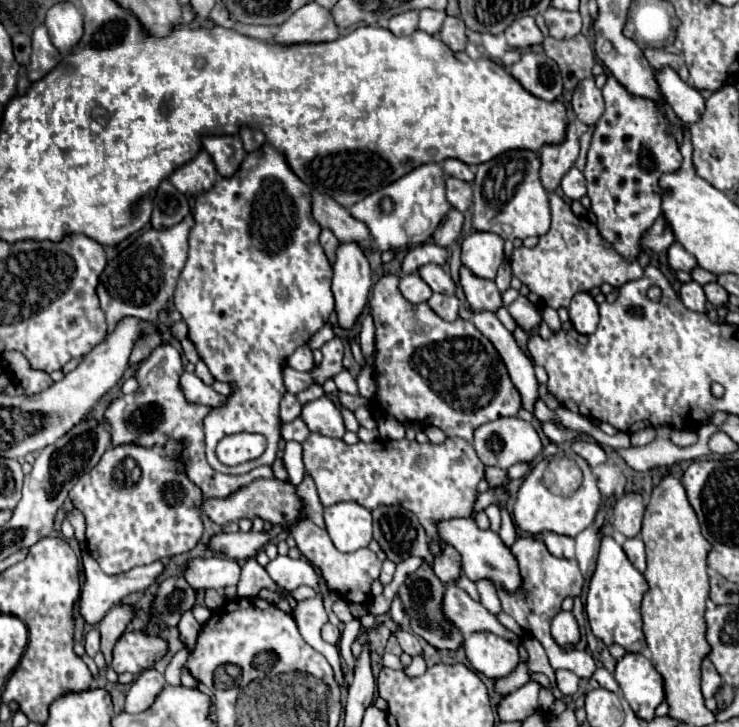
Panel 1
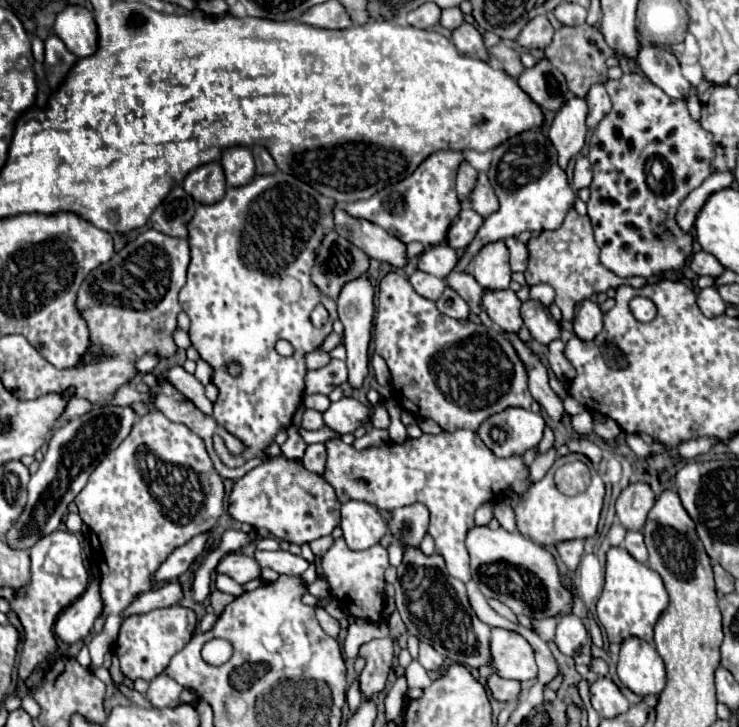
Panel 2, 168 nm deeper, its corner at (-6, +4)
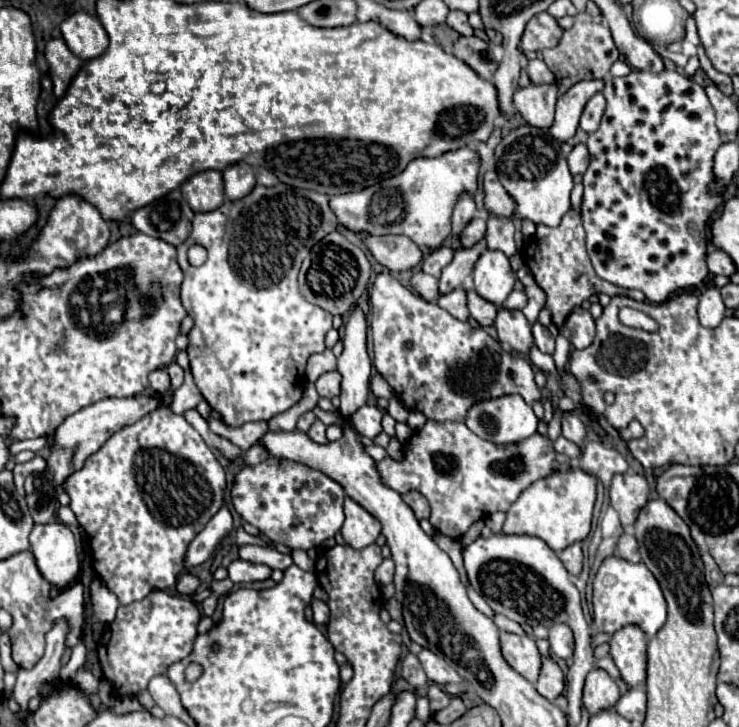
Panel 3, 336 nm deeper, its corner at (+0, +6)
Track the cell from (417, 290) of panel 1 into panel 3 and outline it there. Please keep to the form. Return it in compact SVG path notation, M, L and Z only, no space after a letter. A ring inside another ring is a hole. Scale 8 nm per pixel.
M418 270L418 272L412 274L410 284L428 302L436 302L436 298L440 296L440 292L438 292L438 280L434 276L430 276L430 274L424 274L424 272Z

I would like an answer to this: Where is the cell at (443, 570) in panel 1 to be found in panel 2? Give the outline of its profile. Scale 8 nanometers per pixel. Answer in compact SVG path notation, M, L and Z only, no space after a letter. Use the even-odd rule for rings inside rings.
M454 430L454 432L440 432L440 434L422 434L420 438L408 438L404 444L392 444L386 442L378 448L366 448L366 450L354 450L350 444L344 444L342 440L330 440L326 442L328 448L328 462L324 478L332 488L336 490L336 496L340 502L348 500L364 500L384 510L394 510L406 504L422 502L430 510L430 528L428 532L436 540L436 552L444 556L446 568L450 576L468 582L470 580L470 560L468 550L464 546L466 534L474 524L474 512L478 506L486 502L496 502L506 492L514 492L522 496L530 486L530 470L524 464L522 456L508 456L498 458L492 454L492 450L480 440L480 436L472 430Z

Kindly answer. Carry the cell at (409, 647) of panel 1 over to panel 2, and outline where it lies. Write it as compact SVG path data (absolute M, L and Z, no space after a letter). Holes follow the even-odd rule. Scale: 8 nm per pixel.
M420 642L420 656L418 662L428 670L428 672L438 672L444 666L444 658L430 646Z

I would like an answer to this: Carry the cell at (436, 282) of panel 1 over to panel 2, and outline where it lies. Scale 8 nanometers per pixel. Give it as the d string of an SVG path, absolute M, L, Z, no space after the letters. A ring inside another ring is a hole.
M450 272L446 276L446 282L452 290L456 290L470 306L470 310L474 314L482 312L482 294L484 288L480 288L480 284L476 282L474 276L470 276L468 272Z

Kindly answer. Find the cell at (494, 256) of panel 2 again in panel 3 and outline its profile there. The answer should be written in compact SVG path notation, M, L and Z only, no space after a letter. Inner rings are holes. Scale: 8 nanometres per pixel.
M486 250L474 266L474 290L488 302L502 306L512 292L516 276L500 250Z

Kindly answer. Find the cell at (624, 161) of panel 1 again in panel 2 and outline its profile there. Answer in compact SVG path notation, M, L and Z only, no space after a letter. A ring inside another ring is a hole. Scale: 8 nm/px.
M624 74L620 80L608 80L604 86L612 98L612 110L596 126L588 154L594 170L588 216L596 244L600 246L600 262L620 278L642 276L648 280L670 270L682 270L694 252L694 238L678 226L676 210L682 200L712 174L712 134L690 116L684 100L670 98L640 74Z

